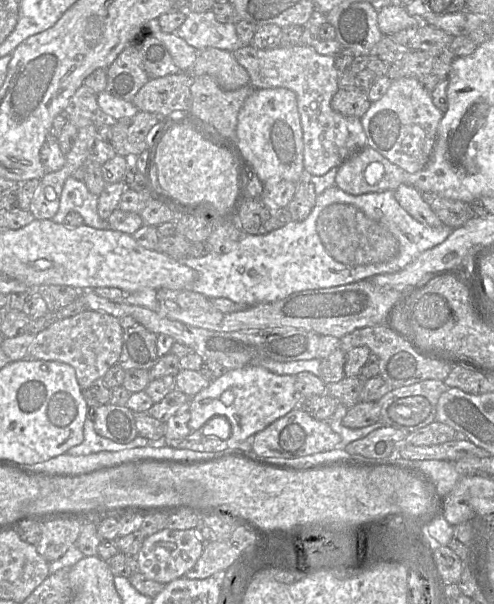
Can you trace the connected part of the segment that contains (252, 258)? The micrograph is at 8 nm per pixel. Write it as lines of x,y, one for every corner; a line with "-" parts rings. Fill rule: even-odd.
334,185
317,195
315,206
313,207
310,215
304,221
290,221
283,227
264,235
243,234
243,238
239,241
235,249
228,253
208,254
203,257
186,258
183,261
180,261
198,272
198,279
191,286
191,290
203,294
208,299
222,297
228,298
235,303
252,306
260,303
279,301
295,292
341,286
364,280
378,274
395,273
412,262
424,251
444,242
453,229
445,224
438,227
431,227
420,223
400,206
396,200
394,191
395,190
387,190
362,195
352,195

